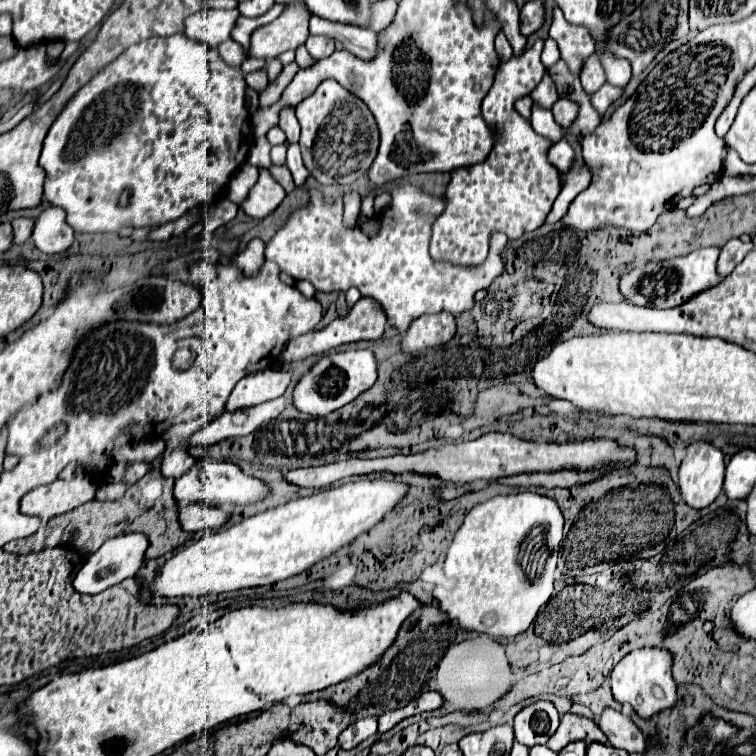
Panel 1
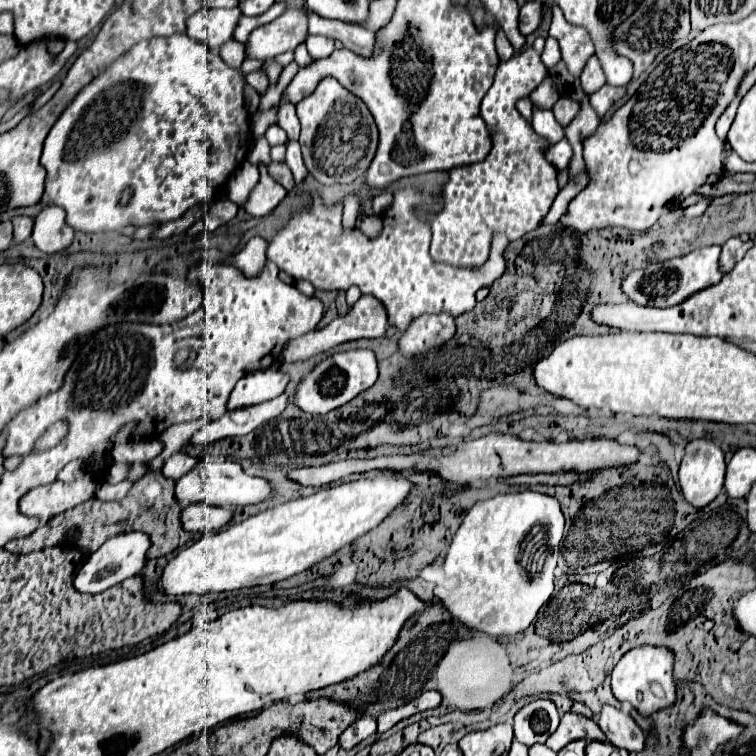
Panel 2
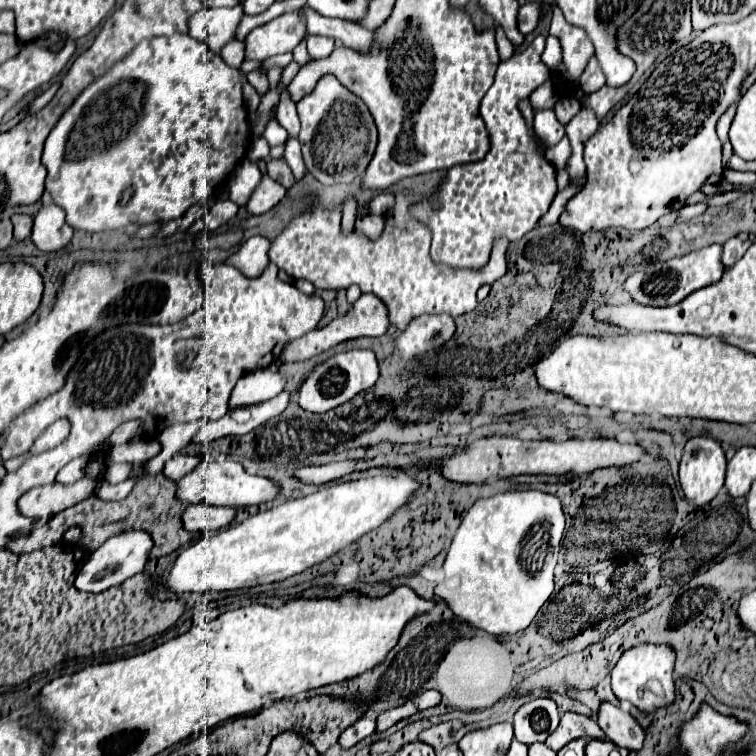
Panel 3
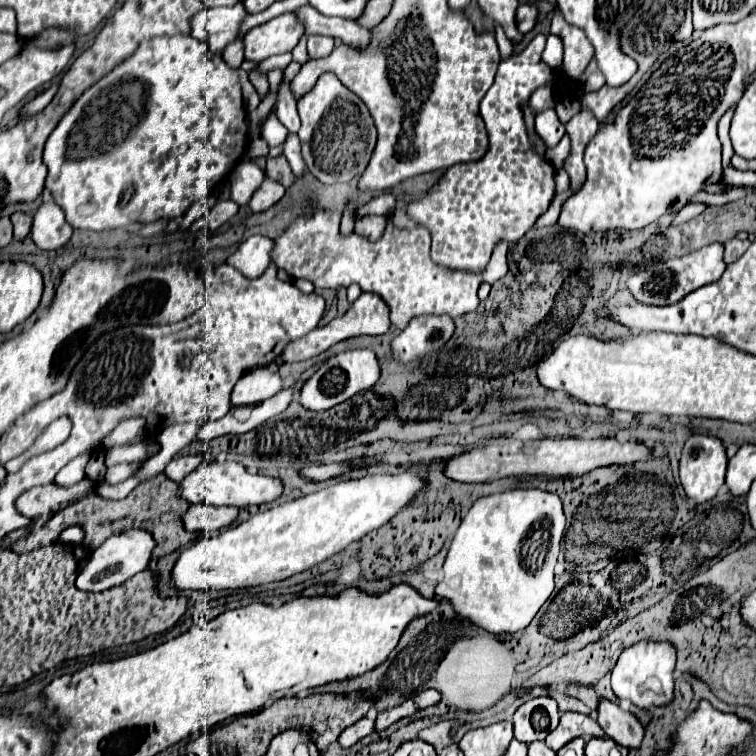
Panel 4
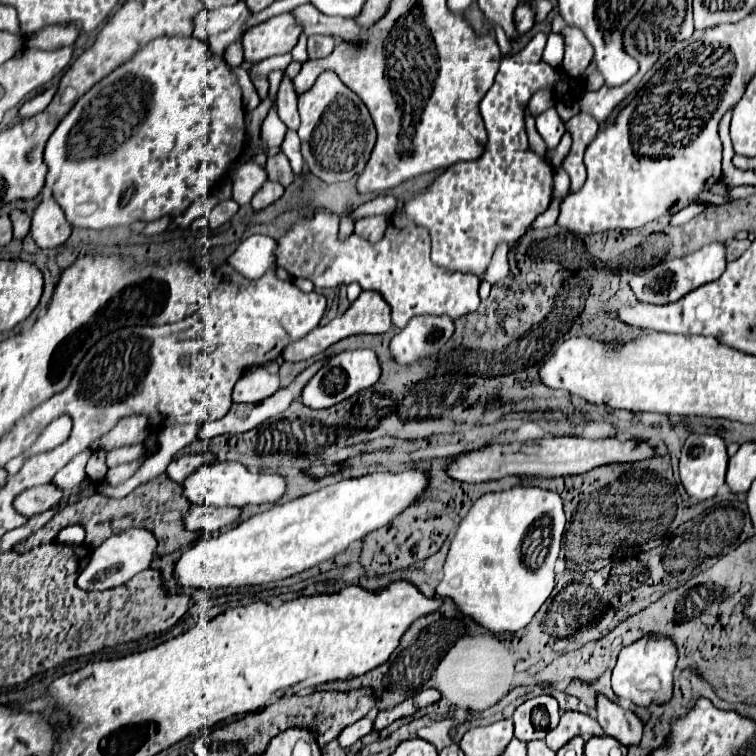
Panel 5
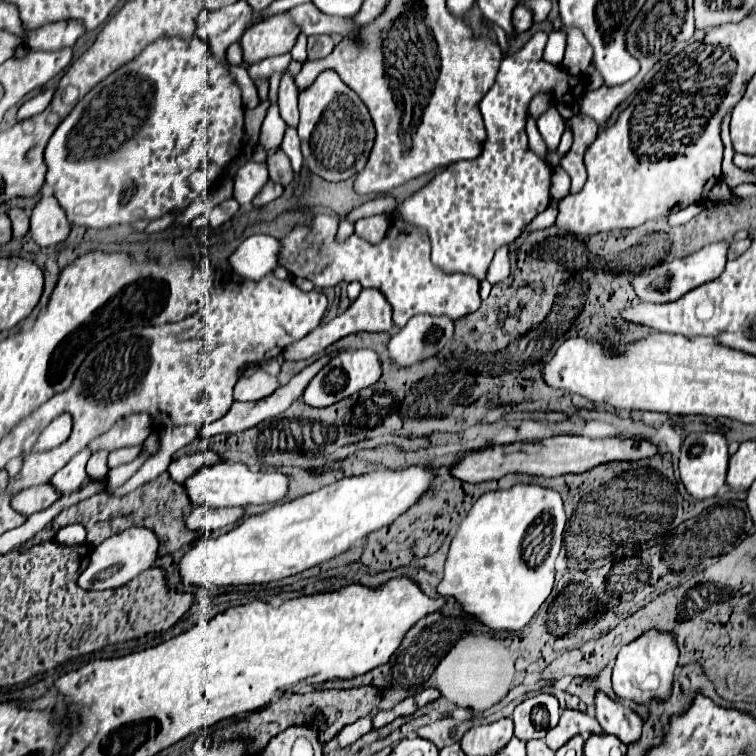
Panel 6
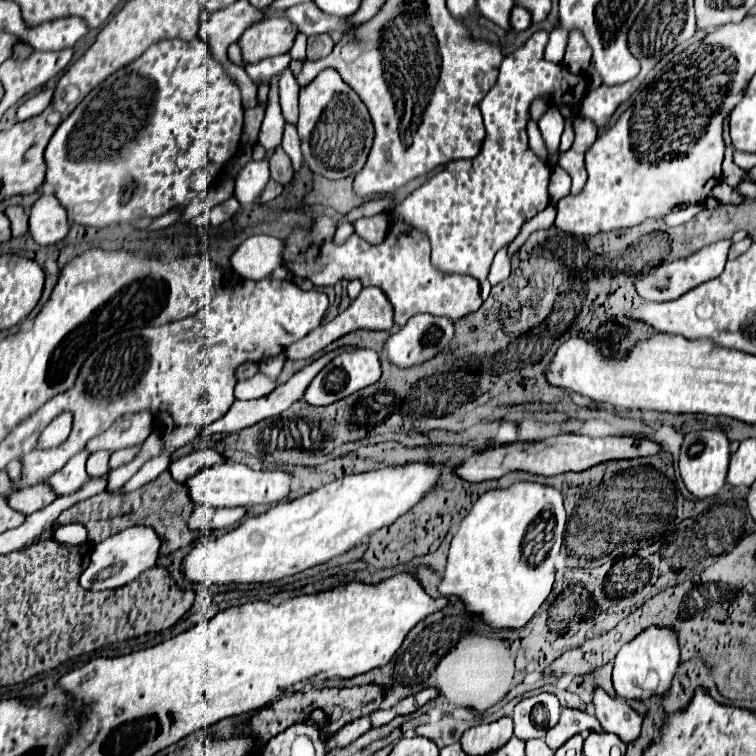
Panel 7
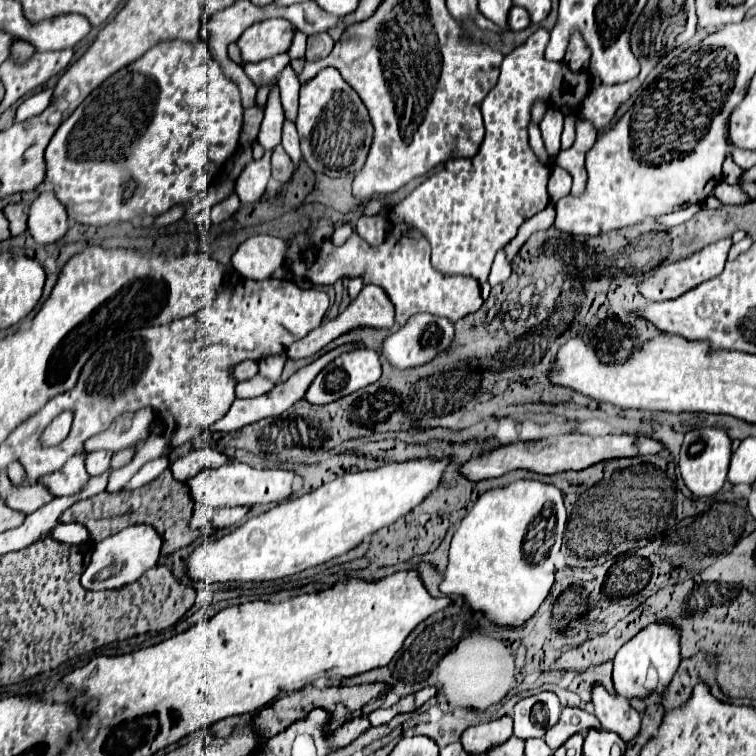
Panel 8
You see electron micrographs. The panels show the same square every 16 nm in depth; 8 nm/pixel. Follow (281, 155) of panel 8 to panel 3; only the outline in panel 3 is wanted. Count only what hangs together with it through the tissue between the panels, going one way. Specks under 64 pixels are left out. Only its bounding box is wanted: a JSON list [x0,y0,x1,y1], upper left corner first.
[268,160,294,190]

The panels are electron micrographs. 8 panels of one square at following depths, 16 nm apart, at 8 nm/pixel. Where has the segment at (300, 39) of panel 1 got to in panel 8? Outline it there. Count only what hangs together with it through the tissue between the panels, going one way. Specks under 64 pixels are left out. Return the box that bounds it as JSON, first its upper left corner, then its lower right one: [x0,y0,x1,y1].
[238,18,296,62]

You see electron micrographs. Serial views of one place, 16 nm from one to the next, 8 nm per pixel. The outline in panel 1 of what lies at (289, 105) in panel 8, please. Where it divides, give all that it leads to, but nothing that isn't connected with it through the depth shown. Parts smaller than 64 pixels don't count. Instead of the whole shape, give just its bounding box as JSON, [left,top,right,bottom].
[280,108,300,144]

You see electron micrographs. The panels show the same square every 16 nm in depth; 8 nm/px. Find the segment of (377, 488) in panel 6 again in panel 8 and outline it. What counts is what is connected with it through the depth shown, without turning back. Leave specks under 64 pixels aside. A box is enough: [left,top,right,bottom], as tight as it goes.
[184,458,448,584]

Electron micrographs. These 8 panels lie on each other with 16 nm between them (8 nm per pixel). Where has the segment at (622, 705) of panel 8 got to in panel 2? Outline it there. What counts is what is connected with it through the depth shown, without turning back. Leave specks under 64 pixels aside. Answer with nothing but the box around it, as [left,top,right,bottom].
[598,706,646,752]

